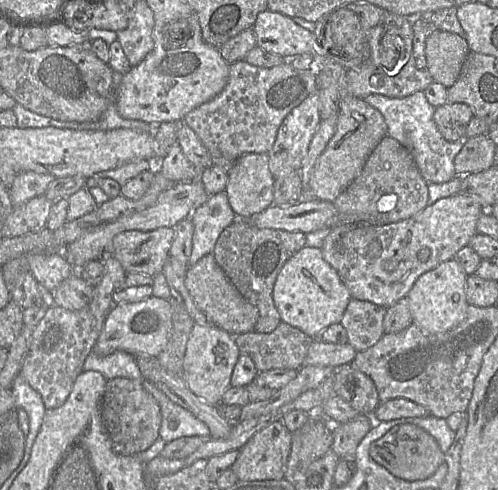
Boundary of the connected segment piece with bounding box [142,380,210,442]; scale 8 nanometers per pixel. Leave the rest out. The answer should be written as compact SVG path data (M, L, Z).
M143 380L144 389L157 401L162 414L159 436L170 442L186 436L209 437L208 426L186 408L174 403L154 383Z

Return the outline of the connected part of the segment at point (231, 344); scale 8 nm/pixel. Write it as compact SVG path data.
M194 323L183 361L185 382L201 400L209 404L221 403L223 394L231 386L232 372L240 354L234 335L216 325Z

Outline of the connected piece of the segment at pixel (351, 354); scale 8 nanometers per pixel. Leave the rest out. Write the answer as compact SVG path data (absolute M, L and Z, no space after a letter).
M315 339L308 350L304 365L337 369L343 365L350 364L357 353L348 342L337 344Z

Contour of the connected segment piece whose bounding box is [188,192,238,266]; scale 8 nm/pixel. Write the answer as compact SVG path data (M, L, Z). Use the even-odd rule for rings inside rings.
M226 192L210 195L204 204L194 210L190 216L194 234L188 265L194 266L202 257L213 254L220 234L237 219Z

